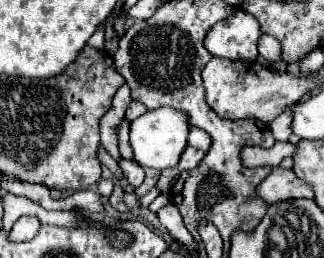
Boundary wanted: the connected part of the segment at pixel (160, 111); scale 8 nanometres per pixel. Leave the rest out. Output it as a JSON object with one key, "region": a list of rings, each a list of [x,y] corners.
{"region":[[[168,106],[148,110],[146,114],[130,122],[130,146],[134,152],[134,160],[142,168],[164,170],[176,166],[182,150],[186,148],[186,136],[188,136],[188,118],[182,112]]]}

